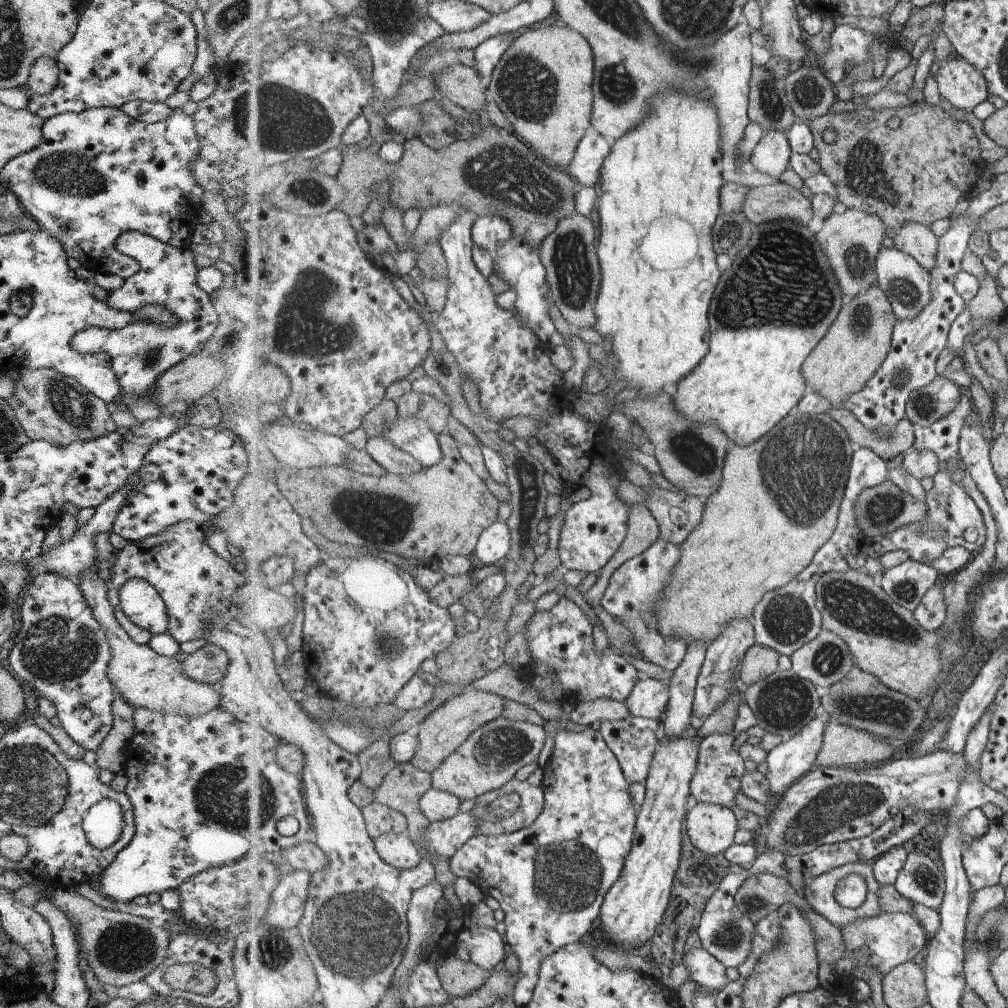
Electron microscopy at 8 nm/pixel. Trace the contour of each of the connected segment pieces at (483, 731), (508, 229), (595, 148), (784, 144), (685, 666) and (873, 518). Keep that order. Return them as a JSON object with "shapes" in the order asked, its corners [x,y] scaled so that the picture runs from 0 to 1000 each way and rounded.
{"shapes":[[[[495,711],[474,722],[465,732],[429,767],[429,780],[449,787],[459,794],[477,792],[479,789],[501,781],[519,762],[532,756],[541,742],[541,724],[520,715]]],[[[493,212],[473,215],[468,226],[471,242],[487,250],[496,247],[511,233],[508,223]]],[[[589,125],[584,126],[567,162],[563,166],[565,174],[576,184],[590,186],[595,181],[596,169],[607,145],[607,139],[598,135]]],[[[758,131],[743,158],[744,167],[774,177],[784,166],[786,147],[780,132]]],[[[697,637],[684,640],[679,656],[666,672],[665,697],[658,711],[658,729],[664,733],[676,731],[688,720],[688,692],[701,641]]],[[[884,475],[858,485],[849,502],[850,520],[857,530],[856,534],[860,536],[888,528],[894,523],[910,520],[919,514],[920,508],[919,498],[911,497],[905,490],[899,489],[892,481],[888,481]]]]}

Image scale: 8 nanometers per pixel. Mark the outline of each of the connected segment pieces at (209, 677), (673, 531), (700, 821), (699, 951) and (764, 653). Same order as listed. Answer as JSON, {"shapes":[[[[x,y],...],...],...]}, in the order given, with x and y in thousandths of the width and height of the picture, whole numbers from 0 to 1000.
{"shapes":[[[[205,637],[193,647],[179,652],[179,660],[186,673],[213,681],[222,672],[225,652],[220,644]]],[[[653,483],[648,484],[646,488],[640,484],[638,486],[641,490],[640,500],[654,519],[655,534],[671,541],[680,538],[684,534],[685,528],[688,528],[695,518],[700,499],[693,493],[680,491],[676,487],[666,488]]],[[[691,796],[683,806],[680,819],[685,835],[701,847],[718,847],[729,836],[733,822],[724,801],[700,796]]],[[[697,938],[687,939],[678,945],[677,956],[684,961],[688,973],[707,984],[723,974],[719,969],[720,958]]],[[[748,638],[735,655],[732,672],[737,682],[752,678],[771,667],[773,650],[766,643]]]]}

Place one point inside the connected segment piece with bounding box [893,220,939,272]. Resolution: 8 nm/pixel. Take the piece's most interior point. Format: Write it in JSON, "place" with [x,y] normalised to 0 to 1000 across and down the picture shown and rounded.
{"place":[911,238]}

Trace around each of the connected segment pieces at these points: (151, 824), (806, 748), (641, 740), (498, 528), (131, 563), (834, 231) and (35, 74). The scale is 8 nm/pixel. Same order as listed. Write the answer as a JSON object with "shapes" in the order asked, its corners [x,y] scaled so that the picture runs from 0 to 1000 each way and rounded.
{"shapes":[[[[217,700],[203,708],[190,711],[178,707],[159,707],[148,703],[133,702],[131,713],[133,716],[133,730],[123,742],[122,759],[124,759],[124,762],[120,767],[126,771],[122,786],[128,792],[131,800],[133,826],[127,838],[123,839],[98,867],[96,884],[103,890],[113,893],[114,896],[127,896],[131,891],[140,889],[140,887],[146,889],[146,887],[152,887],[152,885],[159,887],[164,883],[174,883],[181,875],[193,869],[196,865],[232,856],[239,849],[249,848],[249,845],[279,852],[285,844],[292,840],[309,834],[314,836],[313,834],[313,822],[310,817],[310,812],[307,810],[304,800],[301,774],[297,773],[296,768],[288,767],[277,758],[274,753],[274,744],[279,734],[264,724],[262,719],[243,718]]],[[[822,709],[818,715],[811,711],[793,728],[784,731],[782,734],[778,733],[777,736],[762,747],[760,773],[762,776],[762,788],[765,791],[775,792],[787,780],[787,777],[790,777],[797,769],[805,766],[805,762],[811,756],[811,748],[813,748],[813,744],[816,740],[818,717],[824,714],[825,712]]],[[[635,711],[631,715],[624,717],[616,717],[614,715],[597,716],[595,722],[596,728],[603,736],[604,742],[607,742],[607,745],[611,747],[620,770],[626,778],[638,778],[645,769],[647,756],[656,735],[654,720],[656,718],[654,718],[653,714],[641,713],[640,711]]],[[[489,519],[472,542],[471,552],[480,560],[497,560],[501,557],[507,544],[507,525],[503,519]]],[[[180,517],[164,523],[163,527],[147,532],[144,536],[126,538],[114,547],[114,557],[108,563],[108,571],[103,575],[105,592],[117,620],[133,638],[145,640],[151,629],[134,621],[118,603],[117,583],[129,573],[144,574],[154,583],[165,601],[165,627],[178,639],[201,632],[204,622],[212,612],[219,612],[233,603],[242,581],[243,569],[249,569],[250,580],[257,579],[259,569],[259,579],[264,586],[275,585],[280,579],[291,575],[291,569],[295,565],[289,553],[269,553],[260,558],[226,559],[209,546],[199,523],[191,517]]],[[[834,206],[820,215],[815,227],[809,232],[814,246],[822,254],[839,299],[871,283],[870,253],[881,230],[880,222],[872,213],[858,207]]],[[[40,56],[28,69],[23,86],[31,93],[43,95],[55,84],[58,78],[58,65],[55,59]]]]}

